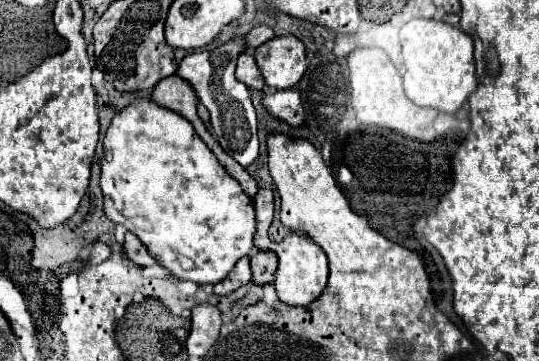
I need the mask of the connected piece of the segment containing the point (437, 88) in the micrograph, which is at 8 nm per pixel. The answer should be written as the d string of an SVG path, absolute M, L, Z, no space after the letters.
M414 18L402 26L400 44L406 66L404 74L406 96L418 106L436 108L440 112L452 114L460 110L460 106L478 86L478 78L474 74L472 38L446 22Z

